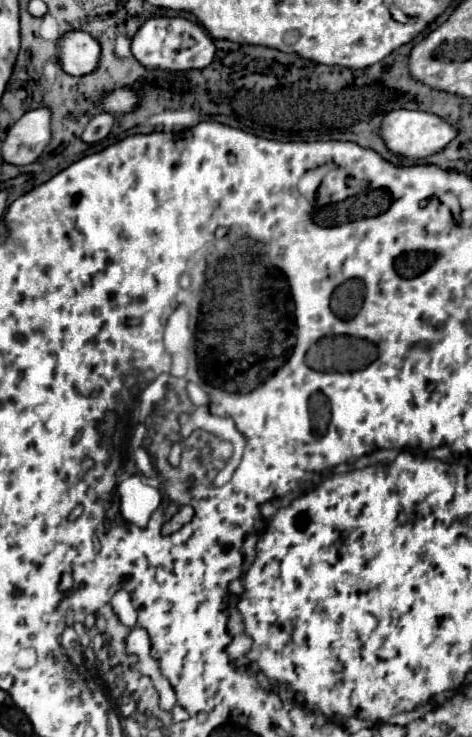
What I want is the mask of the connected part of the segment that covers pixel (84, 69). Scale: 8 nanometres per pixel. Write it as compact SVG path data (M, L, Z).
M69 32L59 40L59 54L61 54L61 68L73 76L83 76L95 70L99 60L99 44L87 32Z

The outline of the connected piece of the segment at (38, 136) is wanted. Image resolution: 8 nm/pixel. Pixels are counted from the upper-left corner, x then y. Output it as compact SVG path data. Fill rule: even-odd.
M47 108L25 112L7 132L3 142L3 160L9 164L35 162L49 144L49 118Z

